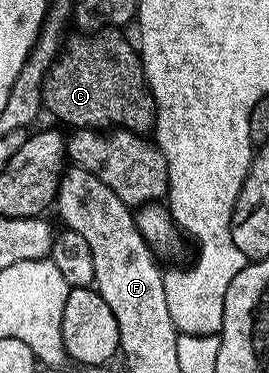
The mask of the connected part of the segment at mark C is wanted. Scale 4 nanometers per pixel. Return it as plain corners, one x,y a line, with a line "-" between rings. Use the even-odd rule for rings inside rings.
101,31
93,38
68,38
43,78
43,105
73,129
108,130
110,127
148,134
157,120
157,105
145,83
141,54
117,31

